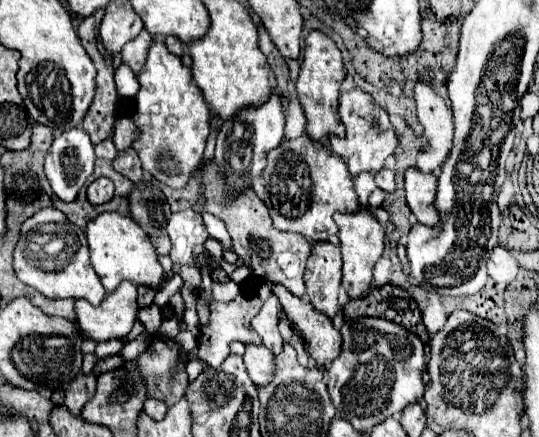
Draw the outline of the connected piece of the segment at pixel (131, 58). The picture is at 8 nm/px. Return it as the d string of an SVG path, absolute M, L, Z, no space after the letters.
M142 30L134 40L124 44L124 48L122 48L122 62L128 64L134 70L134 74L138 74L140 68L144 66L150 44L152 44L152 36L148 34L148 30Z

